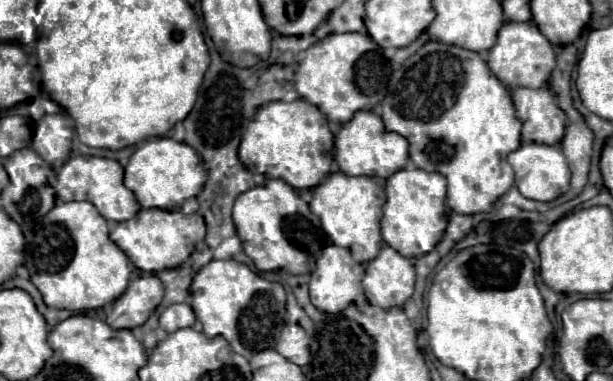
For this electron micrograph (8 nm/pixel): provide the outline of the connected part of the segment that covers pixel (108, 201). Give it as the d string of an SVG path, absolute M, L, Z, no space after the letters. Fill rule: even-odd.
M98 156L70 158L58 172L56 192L58 198L64 202L68 200L92 202L106 220L114 220L114 222L130 220L140 210L140 204L136 202L134 194L124 186L124 168L120 166L118 160L110 160L110 158L98 158Z

